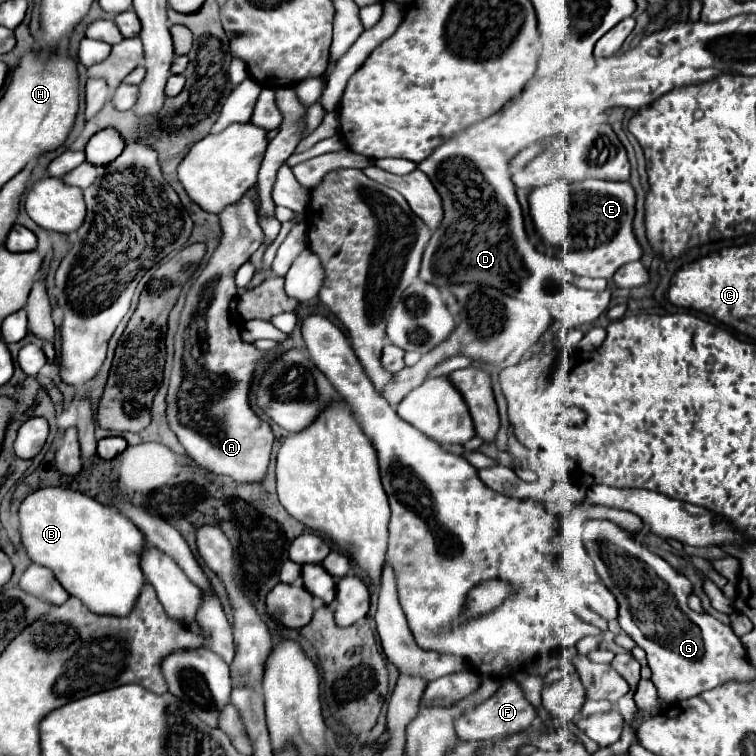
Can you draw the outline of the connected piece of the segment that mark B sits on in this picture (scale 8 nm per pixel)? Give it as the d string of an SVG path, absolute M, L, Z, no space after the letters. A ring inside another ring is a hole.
M44 487L30 493L20 505L20 535L30 559L38 565L52 569L54 577L66 587L66 591L78 597L86 607L98 615L128 615L138 601L142 587L148 583L142 567L140 555L148 547L146 539L130 519L126 519L118 509L102 505L100 501L66 487Z

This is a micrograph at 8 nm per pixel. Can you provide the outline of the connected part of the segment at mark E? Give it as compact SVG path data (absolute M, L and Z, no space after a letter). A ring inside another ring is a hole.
M582 179L570 185L572 203L568 207L572 243L566 249L566 267L576 275L610 279L616 269L630 261L640 261L642 247L634 237L632 221L636 215L636 191L628 181Z

